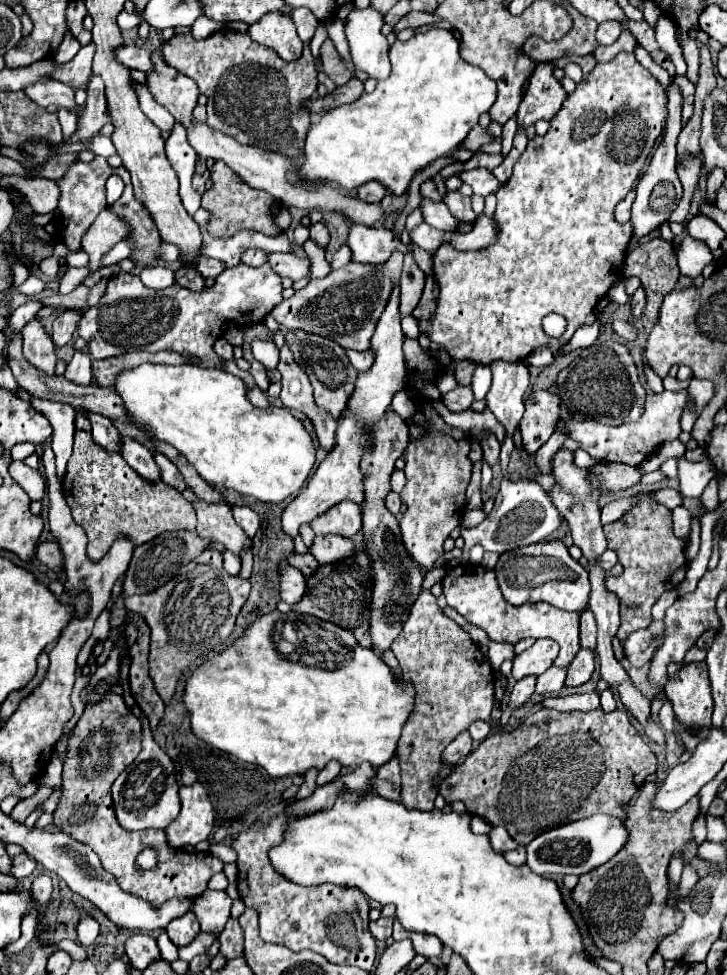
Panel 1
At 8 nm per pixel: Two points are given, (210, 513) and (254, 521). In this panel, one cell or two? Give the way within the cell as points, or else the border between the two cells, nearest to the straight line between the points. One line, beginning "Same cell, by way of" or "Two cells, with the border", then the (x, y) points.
Two cells, with the border (231, 505), (232, 516), (234, 517), (236, 524), (240, 526), (240, 528), (244, 530), (244, 532), (252, 539)

